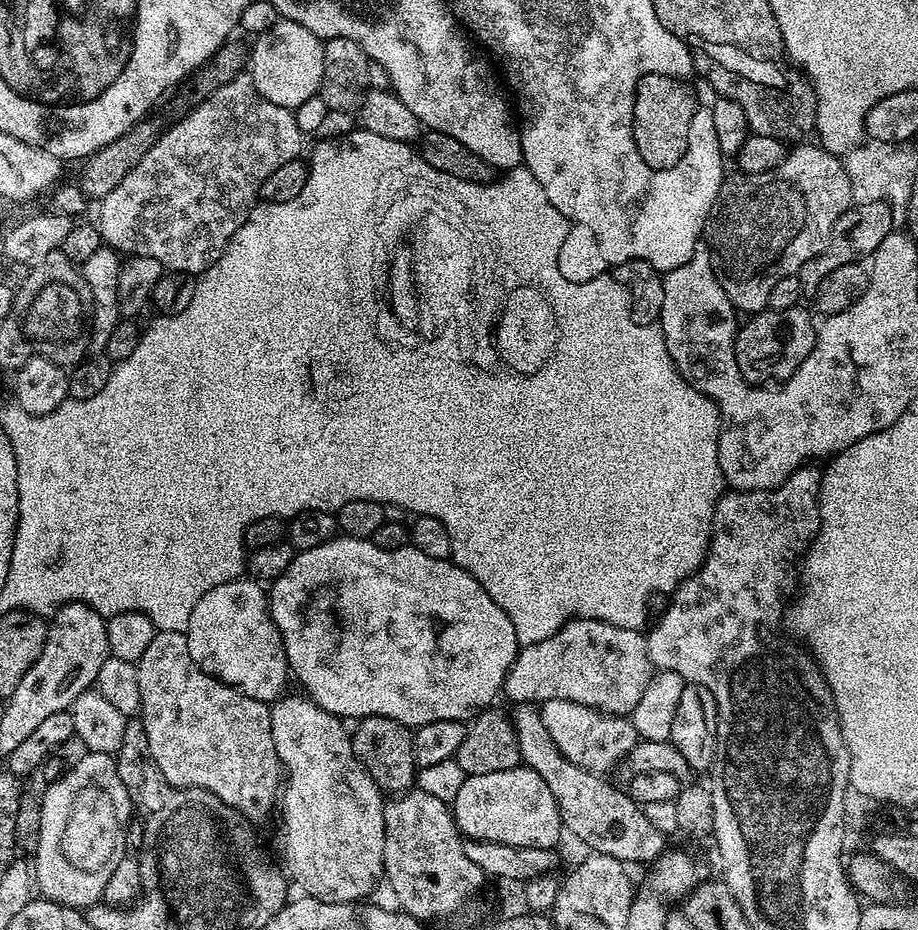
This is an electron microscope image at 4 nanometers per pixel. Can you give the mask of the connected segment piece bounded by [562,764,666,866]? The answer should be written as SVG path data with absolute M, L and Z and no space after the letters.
M578 764L572 767L572 788L568 788L568 792L564 792L563 827L567 831L569 828L578 839L585 840L589 844L587 847L593 852L612 855L614 858L627 861L634 866L644 863L647 865L656 860L665 851L666 836L658 830L656 825L652 824L645 809L633 801L623 787L622 789L615 788L610 781L604 779L608 778L595 772L582 770Z

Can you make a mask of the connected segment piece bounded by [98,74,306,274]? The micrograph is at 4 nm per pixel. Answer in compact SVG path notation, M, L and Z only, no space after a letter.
M248 74L234 77L196 105L197 108L173 128L163 129L153 148L98 204L98 227L105 245L124 254L156 258L169 272L199 274L218 262L236 231L248 221L262 182L266 182L278 166L297 159L306 140L305 133L299 130L295 111L264 98Z

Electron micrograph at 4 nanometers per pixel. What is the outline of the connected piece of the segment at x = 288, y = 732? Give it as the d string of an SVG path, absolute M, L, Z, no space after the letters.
M285 695L271 705L274 746L278 750L278 758L286 773L282 804L284 800L285 806L288 807L284 812L284 832L288 835L287 867L290 872L292 867L291 875L296 875L308 887L305 889L320 900L339 904L360 902L363 901L360 900L363 896L368 896L375 890L376 883L382 880L386 872L386 796L380 793L375 778L364 769L365 761L358 755L357 745L350 732L344 729L345 721L317 706L307 695L299 695Z

